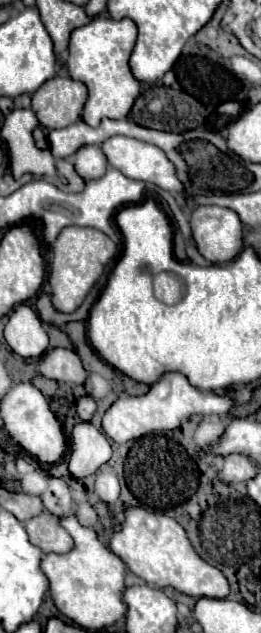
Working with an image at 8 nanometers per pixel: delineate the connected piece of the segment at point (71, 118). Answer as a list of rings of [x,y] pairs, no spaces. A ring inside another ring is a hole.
[[[54,77],[32,95],[32,109],[46,129],[62,129],[80,119],[88,99],[88,89],[82,81],[70,77]]]

